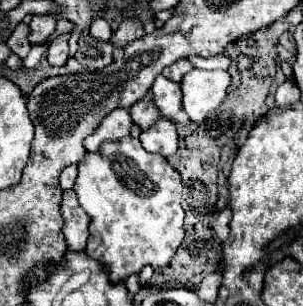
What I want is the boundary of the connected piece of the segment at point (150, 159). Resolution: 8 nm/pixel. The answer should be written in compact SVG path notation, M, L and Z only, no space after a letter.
M125 136L117 142L101 144L97 152L87 152L85 158L79 162L79 176L75 182L75 192L79 204L89 214L89 242L87 254L99 262L103 262L109 272L111 280L119 282L125 280L129 274L139 272L143 266L151 264L153 268L167 266L177 252L179 244L183 242L183 208L181 208L181 174L167 162L167 158L157 156L153 152L145 152L141 148L139 138Z

